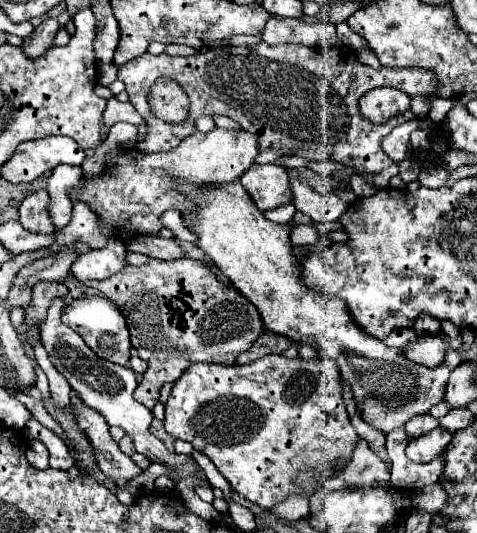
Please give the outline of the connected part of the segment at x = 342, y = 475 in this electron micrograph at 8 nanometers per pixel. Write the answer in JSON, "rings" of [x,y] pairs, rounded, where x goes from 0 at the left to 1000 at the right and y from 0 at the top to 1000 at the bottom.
{"rings":[[[751,824],[725,880],[679,902],[679,914],[704,921],[730,910],[767,910],[767,914],[809,910],[818,902],[818,876],[822,876],[818,869],[784,854],[784,846],[771,839],[763,824]]]}

